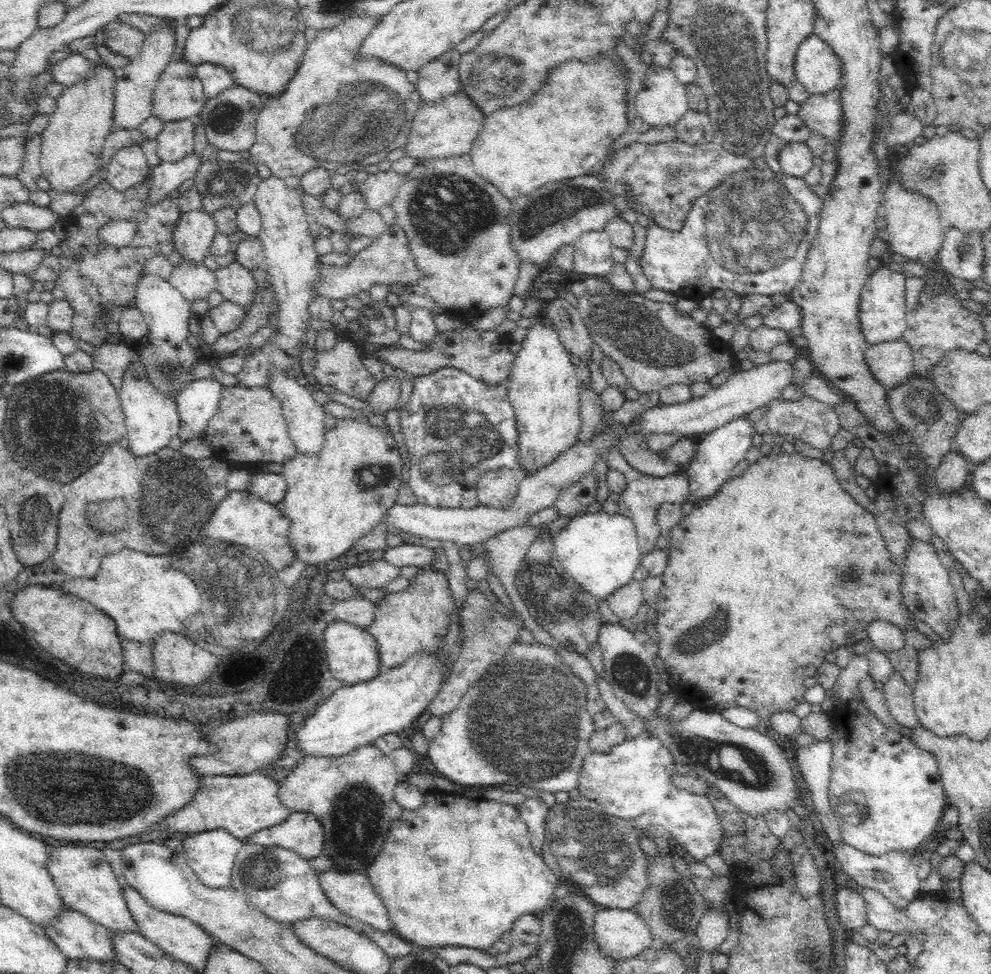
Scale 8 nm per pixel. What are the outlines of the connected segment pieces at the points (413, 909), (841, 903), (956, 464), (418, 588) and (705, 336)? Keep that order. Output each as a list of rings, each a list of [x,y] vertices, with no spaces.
[[[444,791],[425,792],[423,804],[417,810],[403,809],[402,818],[394,820],[392,826],[388,829],[384,846],[376,860],[368,866],[366,872],[376,895],[380,897],[384,906],[388,910],[388,916],[392,924],[392,932],[395,932],[402,939],[412,944],[418,944],[419,947],[426,949],[446,947],[446,946],[464,946],[465,948],[476,948],[478,950],[487,950],[495,944],[504,932],[512,933],[513,922],[524,914],[541,915],[546,908],[550,908],[555,899],[554,891],[557,884],[560,883],[543,859],[543,855],[538,855],[532,848],[531,838],[528,827],[520,820],[517,807],[512,804],[488,800],[486,798],[471,799],[464,795],[454,794]]]
[[[855,885],[842,886],[836,890],[836,910],[840,922],[851,933],[869,924],[867,921],[866,902],[857,892]]]
[[[956,449],[948,452],[934,472],[936,489],[949,493],[964,487],[965,482],[970,479],[972,467],[973,465]]]
[[[431,566],[419,567],[419,571],[410,578],[409,585],[402,592],[386,593],[385,597],[376,603],[374,622],[366,627],[376,639],[381,668],[390,670],[402,664],[410,655],[420,651],[426,651],[426,653],[440,651],[442,638],[446,636],[450,626],[450,615],[455,611],[454,596],[448,587],[447,575]]]
[[[586,292],[578,298],[577,309],[594,344],[620,365],[639,395],[659,392],[677,383],[691,386],[698,381],[709,382],[722,370],[732,375],[742,371],[728,342],[708,331],[704,323],[695,322],[689,313],[674,309],[674,305],[648,300],[637,292],[600,295]]]

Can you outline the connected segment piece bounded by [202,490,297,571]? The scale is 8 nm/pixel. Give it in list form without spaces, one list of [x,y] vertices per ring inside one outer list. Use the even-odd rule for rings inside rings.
[[[231,490],[216,510],[208,515],[206,526],[202,529],[202,540],[216,539],[226,546],[242,544],[258,552],[275,571],[279,571],[297,560],[296,551],[292,549],[287,536],[290,526],[290,519],[282,515],[278,504],[270,504],[248,490]]]

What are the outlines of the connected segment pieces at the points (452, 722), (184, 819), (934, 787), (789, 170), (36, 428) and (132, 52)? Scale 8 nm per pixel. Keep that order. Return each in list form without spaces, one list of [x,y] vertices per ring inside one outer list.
[[[514,643],[508,647],[504,656],[495,664],[489,667],[489,670],[471,686],[472,690],[468,690],[461,698],[458,708],[452,709],[452,712],[445,714],[442,719],[440,732],[429,741],[427,755],[430,757],[432,764],[436,770],[448,780],[464,784],[464,786],[496,786],[496,784],[511,784],[516,788],[528,788],[528,790],[542,789],[550,792],[570,791],[578,786],[580,769],[585,756],[591,752],[589,747],[589,738],[595,731],[593,717],[586,711],[586,684],[576,674],[573,674],[571,668],[564,663],[564,660],[552,647],[543,645],[542,643]]]
[[[258,772],[242,776],[204,775],[194,798],[174,814],[160,820],[155,828],[171,832],[173,836],[226,829],[244,841],[254,832],[282,824],[290,816],[291,810],[280,802],[278,790],[278,781]]]
[[[852,654],[848,666],[841,669],[838,680],[825,692],[835,700],[828,714],[833,722],[833,729],[827,738],[832,745],[828,794],[843,841],[868,855],[881,855],[890,851],[917,849],[925,840],[938,834],[942,812],[948,802],[936,757],[931,752],[916,748],[908,737],[884,725],[876,719],[872,709],[866,707],[859,684],[869,675],[869,668],[865,655]]]
[[[788,142],[780,148],[778,160],[781,171],[788,176],[803,177],[813,167],[814,154],[805,142]]]
[[[62,368],[46,372],[35,379],[28,379],[23,385],[16,385],[6,398],[8,405],[1,433],[8,451],[22,467],[32,469],[48,480],[56,480],[62,484],[74,480],[108,452],[112,441],[127,436],[118,391],[112,386],[108,375],[96,369],[74,373]]]
[[[112,21],[103,26],[105,32],[105,46],[115,55],[129,60],[140,54],[145,35],[140,29],[134,28],[122,21]]]

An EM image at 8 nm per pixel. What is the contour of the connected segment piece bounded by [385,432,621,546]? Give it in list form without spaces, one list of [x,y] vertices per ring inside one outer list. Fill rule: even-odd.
[[[596,432],[590,438],[590,442],[576,442],[573,448],[562,452],[548,467],[521,476],[518,492],[509,507],[506,508],[482,505],[478,505],[476,508],[442,508],[418,503],[414,505],[396,503],[386,512],[385,516],[392,523],[392,530],[403,531],[409,535],[421,537],[422,540],[426,538],[440,542],[452,541],[458,545],[479,545],[504,530],[525,526],[528,523],[528,518],[539,510],[552,508],[558,493],[563,488],[579,481],[594,469],[598,455],[605,453],[606,456],[610,448],[618,448],[618,439],[621,438],[617,435]]]

